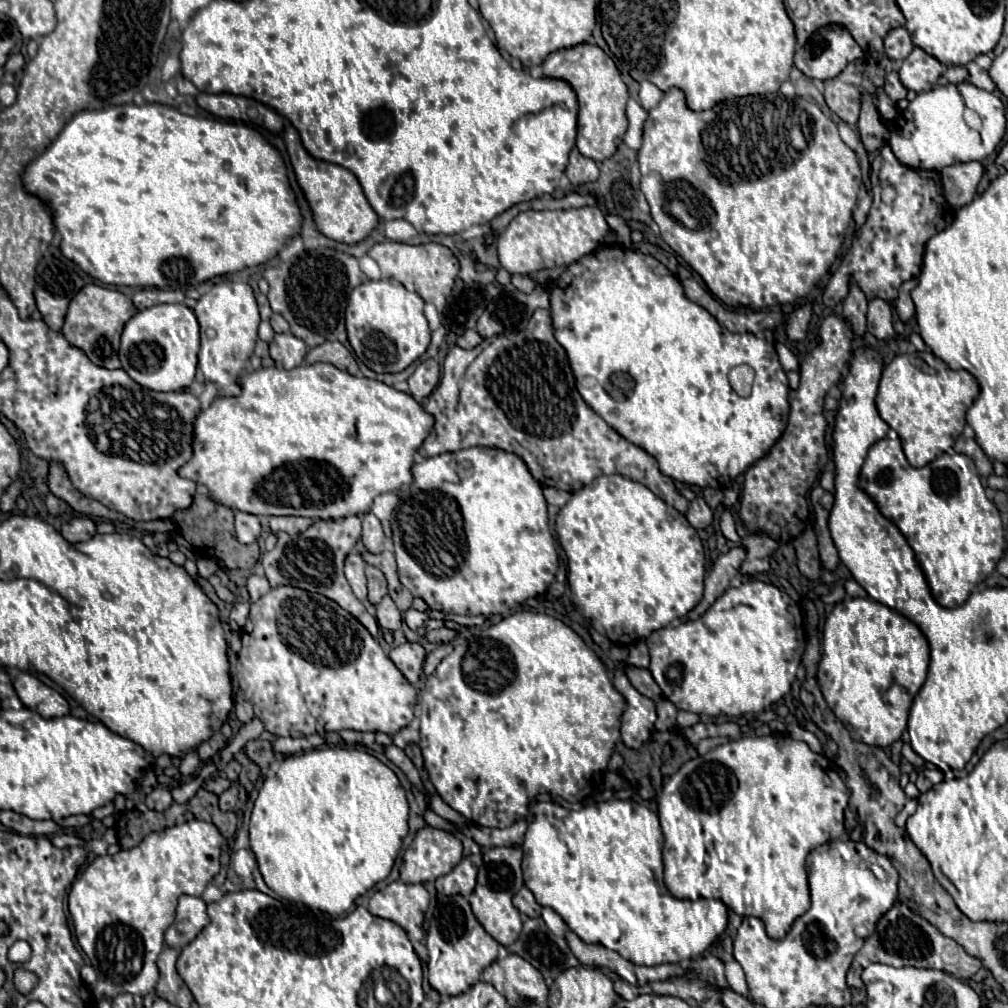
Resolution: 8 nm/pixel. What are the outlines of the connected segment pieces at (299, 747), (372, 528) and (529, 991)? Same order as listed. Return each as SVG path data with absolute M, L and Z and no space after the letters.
M320 735L304 736L303 738L278 737L272 741L272 747L276 753L284 753L284 755L292 755L292 753L300 753L302 750L312 749L312 747L320 747L325 740Z
M366 513L364 521L362 521L364 547L370 553L382 553L382 539L384 539L384 531L382 531L382 525L380 525L378 517L374 513Z
M508 955L506 959L496 959L484 969L482 981L494 985L494 989L506 997L510 1005L520 1003L546 1003L548 987L542 973L518 955Z

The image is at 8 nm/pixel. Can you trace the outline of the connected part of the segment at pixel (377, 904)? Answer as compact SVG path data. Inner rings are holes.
M402 881L390 883L384 891L376 891L370 897L370 913L388 921L398 923L410 937L412 943L424 939L424 913L428 909L430 895L424 885L406 885Z

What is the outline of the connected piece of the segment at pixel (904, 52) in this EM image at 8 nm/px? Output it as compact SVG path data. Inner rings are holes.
M898 27L898 29L892 29L886 35L884 49L886 49L886 55L892 61L902 61L902 59L906 59L910 55L910 51L914 49L914 43L910 39L910 33L904 27Z

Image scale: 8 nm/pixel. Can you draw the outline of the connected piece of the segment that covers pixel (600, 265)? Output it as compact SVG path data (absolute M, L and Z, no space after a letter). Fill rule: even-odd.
M602 245L596 251L592 251L590 255L584 255L580 261L570 265L570 269L550 289L550 301L552 301L552 307L550 307L552 321L554 321L554 327L558 327L556 339L562 343L562 347L568 353L580 395L624 439L642 447L652 457L656 457L660 471L664 475L676 479L676 481L688 483L688 485L696 485L696 487L722 487L722 485L730 483L732 479L736 479L738 475L742 475L748 469L748 465L752 465L752 461L758 461L760 457L764 457L764 453L768 453L768 449L772 449L772 445L776 443L776 437L780 437L780 433L784 433L784 425L788 421L786 417L788 417L790 387L788 387L786 371L782 369L782 365L778 361L774 345L768 343L766 339L752 335L752 333L730 333L704 307L700 307L698 303L690 301L684 295L680 281L654 257L640 255L636 251L614 247L614 245L612 247ZM742 363L750 365L756 371L756 383L754 383L752 395L746 399L738 397L728 383L728 371L736 365L742 365Z

